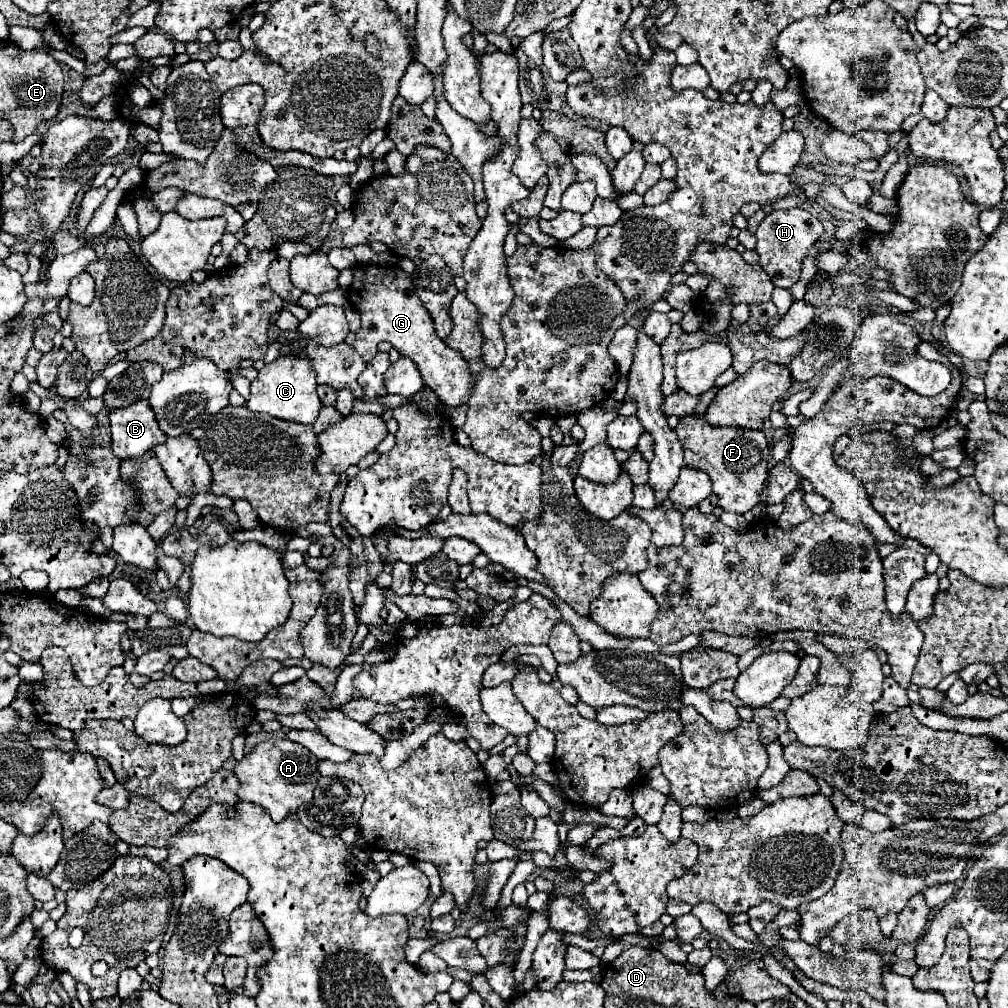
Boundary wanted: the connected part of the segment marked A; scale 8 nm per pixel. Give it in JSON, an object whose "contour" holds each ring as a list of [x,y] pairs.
{"contour":[[[272,738],[260,742],[248,756],[244,756],[234,766],[234,774],[240,780],[240,800],[264,808],[274,822],[284,820],[288,814],[294,814],[302,804],[308,804],[308,800],[312,800],[312,792],[320,776],[318,758],[288,738]]]}

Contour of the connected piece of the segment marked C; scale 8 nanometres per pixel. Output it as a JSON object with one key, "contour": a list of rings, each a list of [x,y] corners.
{"contour":[[[280,356],[274,362],[266,364],[260,370],[258,378],[252,382],[252,394],[246,406],[252,412],[264,412],[280,420],[314,424],[322,404],[316,394],[316,372],[312,372],[312,364],[304,358],[294,356]]]}

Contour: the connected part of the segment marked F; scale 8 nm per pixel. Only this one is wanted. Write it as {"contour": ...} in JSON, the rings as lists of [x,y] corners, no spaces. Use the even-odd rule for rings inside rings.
{"contour":[[[688,414],[680,418],[676,432],[684,446],[686,466],[704,470],[712,478],[712,490],[718,494],[718,506],[722,510],[746,514],[752,506],[758,504],[770,462],[770,446],[762,430],[716,428],[708,424],[702,414]]]}

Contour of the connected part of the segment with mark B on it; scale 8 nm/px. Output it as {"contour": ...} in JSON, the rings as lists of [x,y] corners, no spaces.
{"contour":[[[138,400],[130,408],[118,408],[110,412],[108,418],[112,430],[112,450],[120,460],[142,456],[154,446],[166,442],[148,400]]]}

